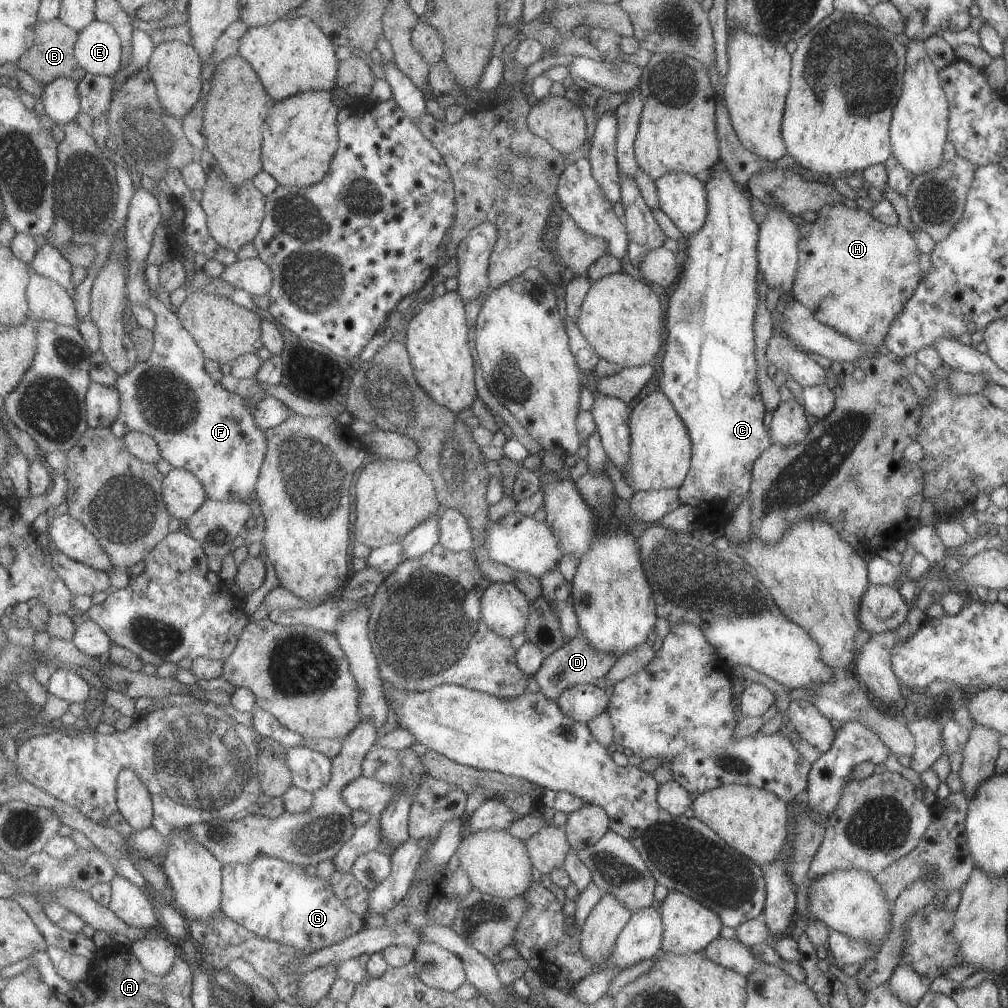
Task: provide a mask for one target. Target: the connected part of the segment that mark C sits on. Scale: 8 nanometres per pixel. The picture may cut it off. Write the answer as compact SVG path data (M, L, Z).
M720 160L710 168L710 177L703 182L707 216L697 232L687 236L683 268L675 290L667 300L664 313L664 352L661 357L659 390L667 397L683 421L691 441L690 467L679 485L680 504L698 510L696 528L723 530L731 513L749 493L751 469L755 459L772 440L763 426L766 409L757 384L754 357L753 319L759 302L757 290L757 249L759 220L751 211L747 187L737 184Z

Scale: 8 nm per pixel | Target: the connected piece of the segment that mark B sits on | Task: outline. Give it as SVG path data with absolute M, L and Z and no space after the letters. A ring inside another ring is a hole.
M60 17L50 21L39 21L37 24L35 44L25 50L18 66L43 85L52 83L59 77L69 77L81 82L87 76L87 71L79 64L75 47L80 37L80 31L67 26Z

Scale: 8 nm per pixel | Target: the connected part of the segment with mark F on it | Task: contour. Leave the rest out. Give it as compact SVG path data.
M145 187L135 190L136 195L130 204L130 213L126 223L126 241L128 252L128 298L129 304L144 305L155 316L156 336L151 358L139 361L133 370L120 375L118 385L122 396L122 411L117 422L112 426L113 432L120 437L131 431L139 431L152 436L160 446L162 458L175 469L185 469L195 473L205 485L209 498L214 501L236 500L251 502L258 499L258 482L264 460L268 451L268 440L265 431L258 427L254 414L243 404L244 398L232 393L221 381L211 378L207 365L209 359L199 346L198 340L184 327L180 316L167 304L163 304L151 286L147 284L148 258L154 245L154 238L161 221L161 204Z

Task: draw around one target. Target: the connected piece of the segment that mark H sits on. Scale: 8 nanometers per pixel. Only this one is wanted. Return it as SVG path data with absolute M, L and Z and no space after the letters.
M843 203L823 205L815 220L798 227L798 263L792 284L792 297L807 307L824 325L858 343L878 347L887 329L920 281L918 256L913 237L901 224L884 225L869 211L850 209Z

